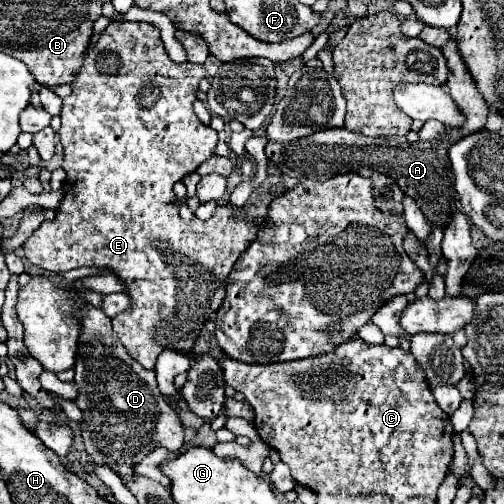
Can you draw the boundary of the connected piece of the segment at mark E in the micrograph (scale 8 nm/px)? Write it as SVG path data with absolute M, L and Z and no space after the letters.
M110 23L106 27L106 31L100 37L92 39L92 49L86 53L86 63L84 69L80 69L80 73L76 75L76 85L72 85L72 95L68 95L64 99L64 107L62 107L62 127L60 127L60 143L64 147L64 171L66 171L66 181L62 187L62 195L64 199L60 201L58 209L56 209L56 217L54 221L44 221L26 241L24 241L24 251L30 263L50 271L50 273L60 273L60 271L68 271L68 269L78 269L78 267L106 267L110 269L126 287L126 295L132 299L130 309L126 313L118 313L116 317L112 317L112 329L116 331L116 335L120 337L122 345L126 347L126 351L130 353L130 357L134 361L138 361L144 369L154 369L158 355L164 349L174 349L174 351L182 351L182 353L192 353L194 349L194 341L200 335L200 329L204 327L204 323L208 319L214 317L214 313L222 307L224 295L226 295L226 281L228 275L236 263L236 259L248 249L248 245L252 241L256 241L258 237L258 225L254 225L244 209L236 209L230 203L224 203L220 207L216 207L214 215L208 221L200 221L198 225L186 225L180 219L178 213L178 205L176 205L176 195L172 191L174 183L184 179L188 173L196 171L200 163L204 163L206 159L212 157L212 151L216 147L218 141L218 133L206 125L200 123L200 119L196 117L192 103L196 101L196 91L198 91L198 83L200 79L204 79L204 67L196 65L196 63L182 63L176 65L170 61L162 41L160 41L160 29L156 29L150 23Z

